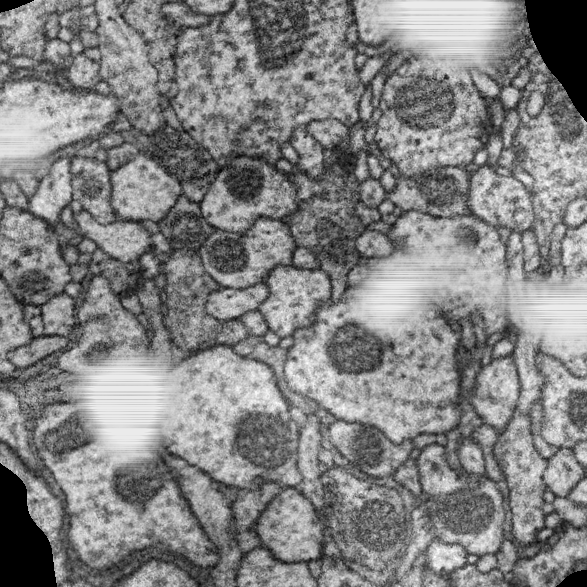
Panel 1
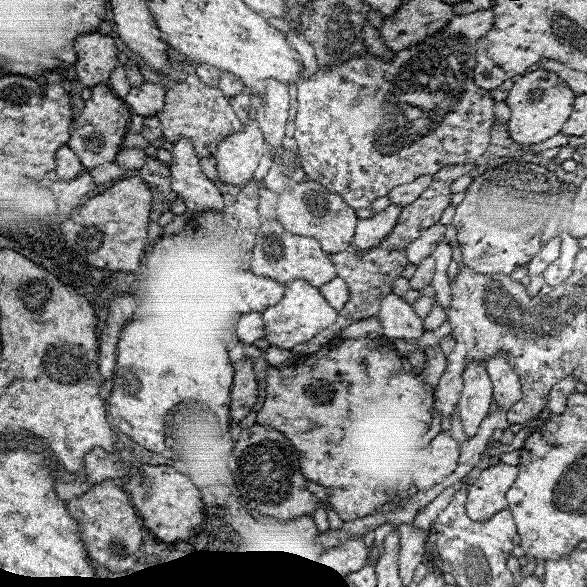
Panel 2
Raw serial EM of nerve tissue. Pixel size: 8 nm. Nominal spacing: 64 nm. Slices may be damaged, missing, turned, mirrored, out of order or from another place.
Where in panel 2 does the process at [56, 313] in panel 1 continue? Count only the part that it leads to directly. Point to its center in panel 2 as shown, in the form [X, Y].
[69, 195]

